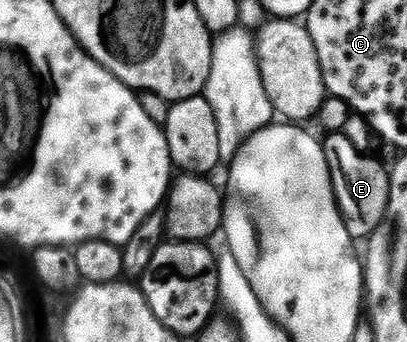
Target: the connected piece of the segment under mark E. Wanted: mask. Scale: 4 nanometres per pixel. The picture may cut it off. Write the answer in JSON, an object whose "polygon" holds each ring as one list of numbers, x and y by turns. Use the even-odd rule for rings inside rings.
{"polygon":[[332,133,323,140,324,156,330,169,332,178,332,188,336,194,336,203,340,207,340,216,344,219,346,229,354,241,367,241,372,234,382,225,382,221,388,212,388,198,390,197,390,171,387,166,383,167,376,159,371,159,368,155,363,155,350,140,347,134]]}

